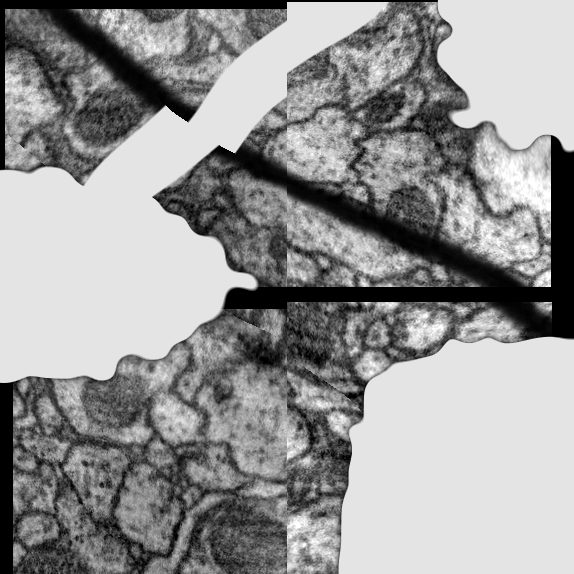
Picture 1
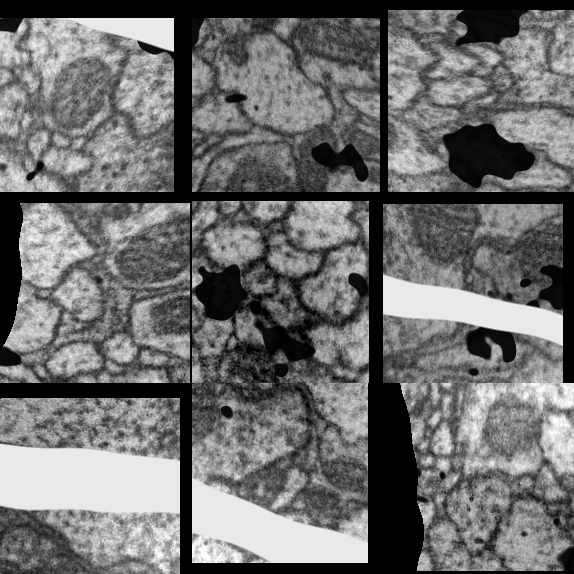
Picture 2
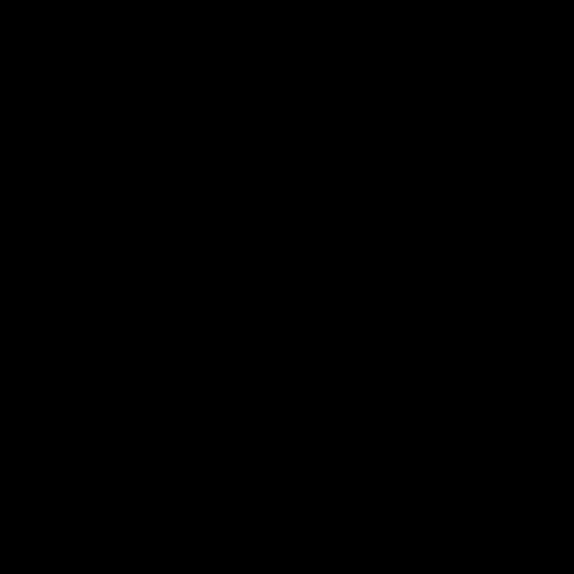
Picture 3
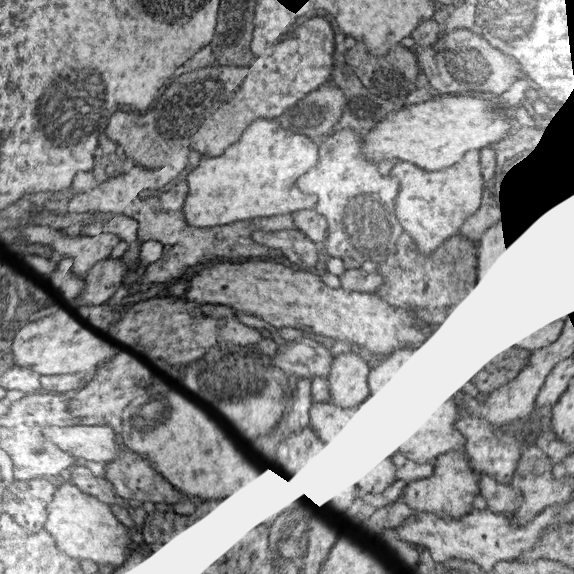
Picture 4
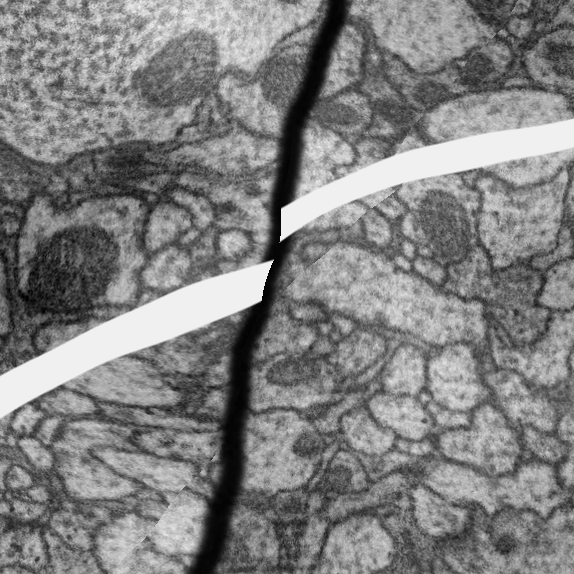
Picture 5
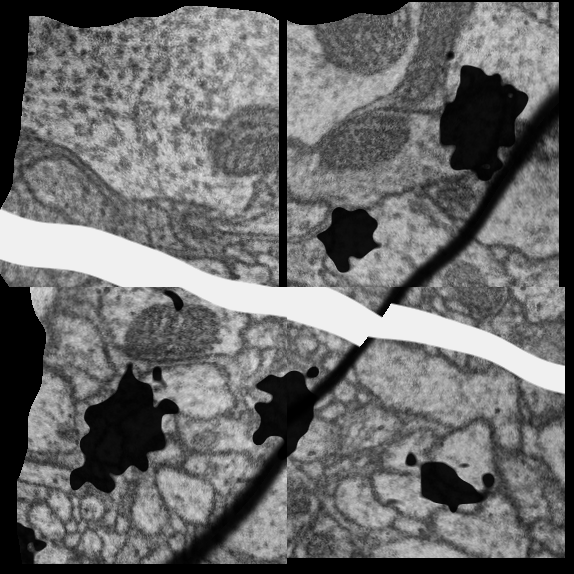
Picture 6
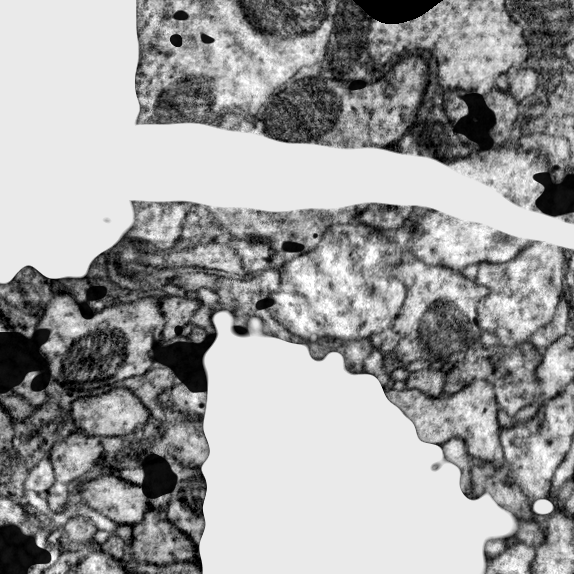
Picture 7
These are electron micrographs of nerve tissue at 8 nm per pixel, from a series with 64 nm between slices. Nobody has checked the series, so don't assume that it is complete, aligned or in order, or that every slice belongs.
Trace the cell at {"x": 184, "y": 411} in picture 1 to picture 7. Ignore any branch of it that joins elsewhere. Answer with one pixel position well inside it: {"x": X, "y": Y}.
{"x": 126, "y": 504}

